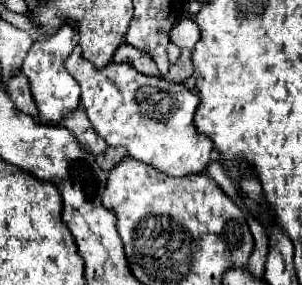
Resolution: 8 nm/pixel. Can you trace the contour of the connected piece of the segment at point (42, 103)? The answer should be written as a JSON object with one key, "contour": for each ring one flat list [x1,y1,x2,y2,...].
{"contour":[[61,25,61,29,53,31,53,35,39,35,33,41,21,67,23,75,29,79,31,93,39,109,39,117,45,123,59,123,79,103,79,83,65,71,63,65,75,47,73,37,75,37,75,29,71,25]]}

